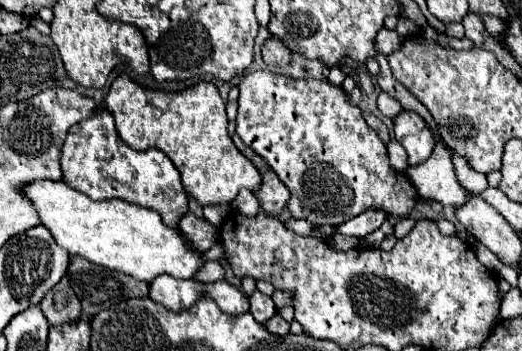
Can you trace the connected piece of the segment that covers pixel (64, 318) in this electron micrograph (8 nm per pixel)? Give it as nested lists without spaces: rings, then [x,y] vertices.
[[[64,277],[44,295],[40,309],[50,325],[64,325],[80,319],[80,301],[76,299],[68,277]]]

